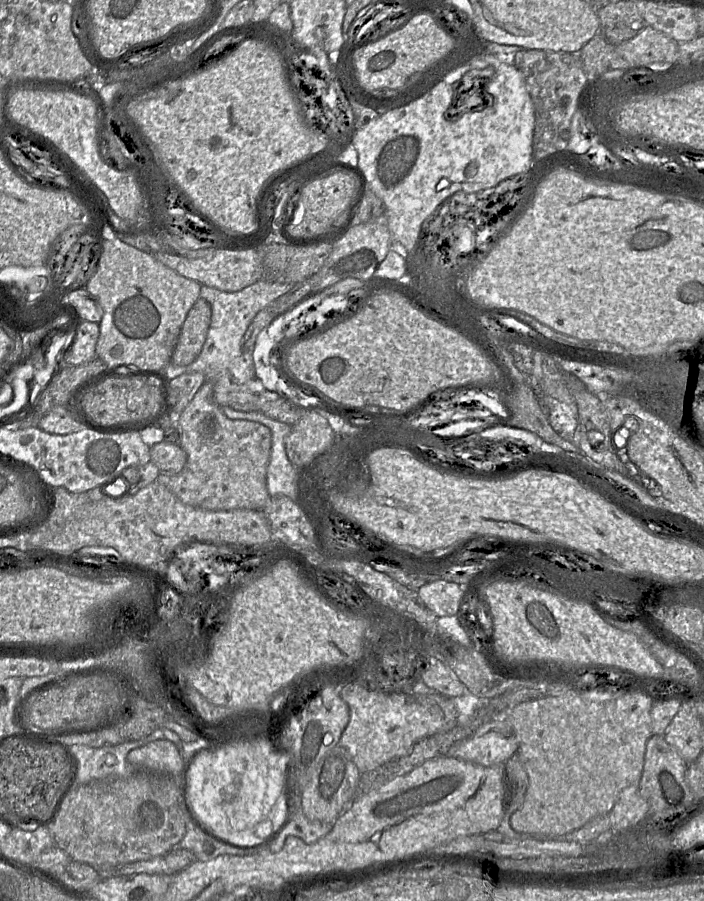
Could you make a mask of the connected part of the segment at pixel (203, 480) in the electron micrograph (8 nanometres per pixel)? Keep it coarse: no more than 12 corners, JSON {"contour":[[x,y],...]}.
{"contour":[[205,381],[178,417],[184,504],[262,510],[272,433]]}

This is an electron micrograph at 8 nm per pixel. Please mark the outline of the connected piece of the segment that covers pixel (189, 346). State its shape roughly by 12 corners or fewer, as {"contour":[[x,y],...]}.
{"contour":[[199,298],[189,310],[171,362],[191,364],[204,345],[211,306]]}

